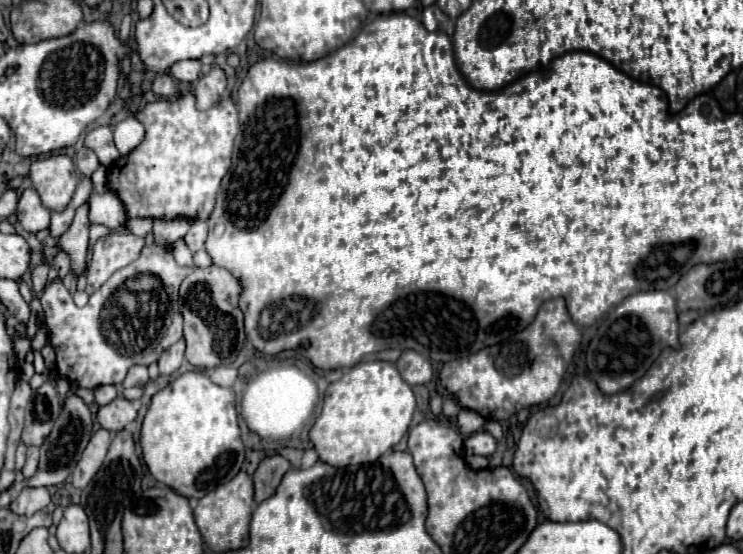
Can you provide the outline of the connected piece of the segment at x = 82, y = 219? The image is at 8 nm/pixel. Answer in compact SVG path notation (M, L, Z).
M88 203L80 205L76 209L76 217L70 225L70 229L58 239L60 249L64 249L72 259L72 271L80 275L86 269L86 251L88 251L88 231L90 231L90 219L88 219Z

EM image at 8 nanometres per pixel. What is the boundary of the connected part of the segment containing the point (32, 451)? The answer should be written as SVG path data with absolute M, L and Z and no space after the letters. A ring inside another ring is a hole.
M28 447L26 451L26 465L22 469L22 475L28 479L36 473L36 467L38 467L38 447Z

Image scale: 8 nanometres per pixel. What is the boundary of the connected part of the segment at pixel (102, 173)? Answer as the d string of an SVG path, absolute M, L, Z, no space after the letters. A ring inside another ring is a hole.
M100 164L98 169L91 175L95 192L105 193L108 191L106 176L107 176L107 168L104 167L102 164Z

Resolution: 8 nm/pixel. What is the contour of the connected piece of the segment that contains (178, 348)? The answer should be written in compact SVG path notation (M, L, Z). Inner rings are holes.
M178 341L174 343L170 349L166 349L158 361L158 367L160 367L160 375L172 375L174 371L180 369L182 361L184 361L184 349L186 349L186 343L184 341Z

